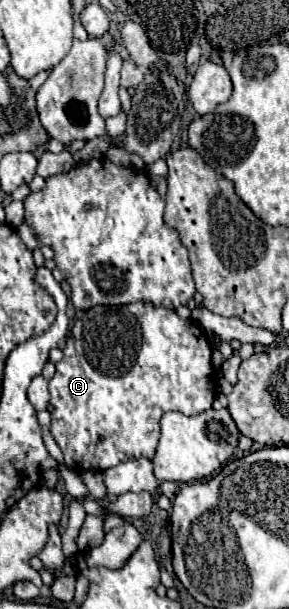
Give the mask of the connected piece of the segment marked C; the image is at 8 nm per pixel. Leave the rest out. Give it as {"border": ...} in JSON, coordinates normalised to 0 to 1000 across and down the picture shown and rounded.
{"border":[[[457,496],[298,509],[249,532],[242,555],[221,568],[221,588],[201,594],[194,617],[173,624],[173,663],[187,670],[173,706],[221,745],[228,765],[256,775],[360,775],[484,749],[533,752],[567,677],[609,673],[671,683],[734,670],[734,650],[747,650],[754,627],[727,581],[734,568],[699,539],[657,522],[623,522],[595,506],[547,506],[519,496]]]}

